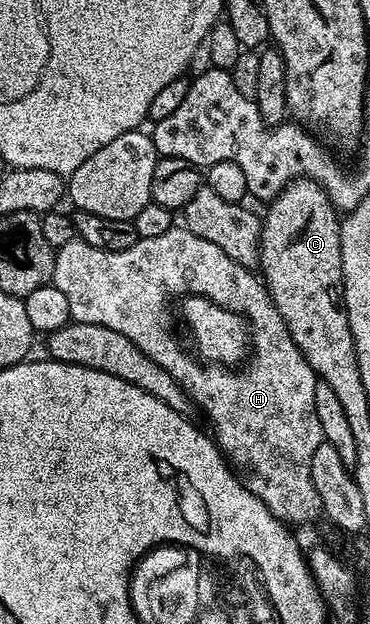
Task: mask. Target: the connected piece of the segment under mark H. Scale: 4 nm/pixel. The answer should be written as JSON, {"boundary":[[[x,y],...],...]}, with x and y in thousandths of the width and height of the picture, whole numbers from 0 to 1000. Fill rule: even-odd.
{"boundary":[[[500,365],[457,369],[443,372],[443,378],[376,381],[368,391],[357,391],[357,397],[335,397],[335,404],[281,404],[270,397],[249,397],[249,391],[203,378],[184,391],[154,396],[141,457],[162,462],[173,474],[184,474],[184,494],[197,514],[270,519],[281,526],[303,526],[303,532],[324,532],[324,538],[346,538],[346,545],[357,545],[378,564],[422,577],[432,590],[454,595],[489,615],[516,646],[557,657],[578,681],[573,696],[589,720],[651,755],[649,769],[670,788],[703,800],[754,833],[797,840],[795,837],[838,837],[849,829],[862,829],[859,796],[843,776],[843,731],[876,707],[849,646],[854,615],[865,607],[789,545],[727,468],[678,428],[638,423],[638,417],[627,417],[627,410],[614,410],[608,404],[595,404],[584,391],[570,391],[565,385],[551,385]],[[495,474],[559,478],[624,503],[651,503],[665,511],[692,537],[692,553],[681,572],[662,585],[624,596],[578,583],[549,585],[492,563],[492,554],[470,537],[459,482]]]}

